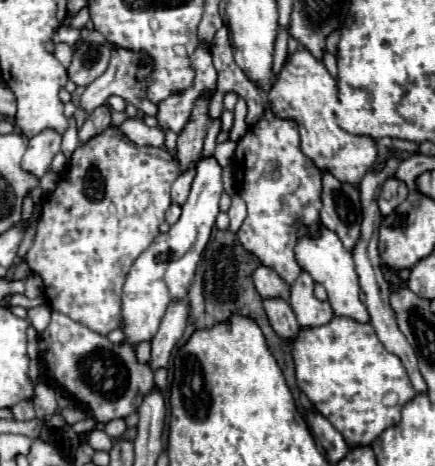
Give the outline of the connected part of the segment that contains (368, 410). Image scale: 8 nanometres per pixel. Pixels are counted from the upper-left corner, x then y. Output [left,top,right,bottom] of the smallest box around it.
[288,316,416,446]

